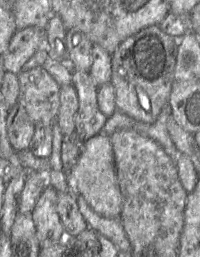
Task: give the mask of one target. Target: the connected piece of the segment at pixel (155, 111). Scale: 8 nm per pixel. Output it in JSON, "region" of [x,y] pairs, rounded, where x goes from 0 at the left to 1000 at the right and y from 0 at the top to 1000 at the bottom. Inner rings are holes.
{"region":[[[795,97],[715,109],[595,171],[560,218],[555,323],[575,346],[580,420],[635,451],[720,479],[770,479],[810,420],[845,401],[890,195],[890,156],[820,128]]]}

